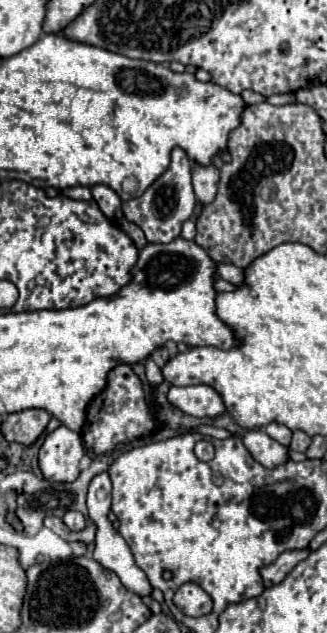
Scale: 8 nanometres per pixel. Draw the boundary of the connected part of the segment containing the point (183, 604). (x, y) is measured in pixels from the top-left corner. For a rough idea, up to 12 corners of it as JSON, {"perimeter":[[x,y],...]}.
{"perimeter":[[196,583],[174,593],[174,605],[188,617],[212,609],[210,597]]}

